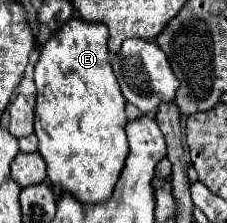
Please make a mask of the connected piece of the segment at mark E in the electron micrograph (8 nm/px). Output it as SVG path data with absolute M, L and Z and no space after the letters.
M78 17L68 21L54 37L50 37L34 67L34 81L38 85L36 99L36 121L34 133L38 137L38 153L46 161L48 181L52 187L60 187L62 193L74 195L80 203L102 203L110 199L114 185L124 167L128 155L126 139L126 101L112 73L108 59L108 29L102 23L86 23Z

